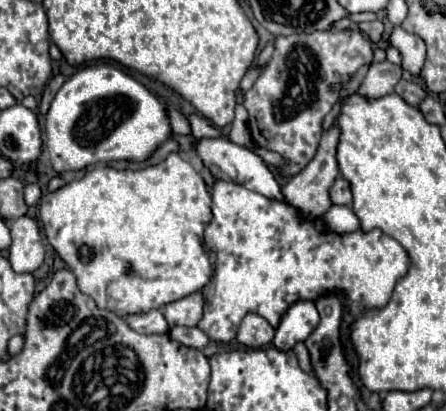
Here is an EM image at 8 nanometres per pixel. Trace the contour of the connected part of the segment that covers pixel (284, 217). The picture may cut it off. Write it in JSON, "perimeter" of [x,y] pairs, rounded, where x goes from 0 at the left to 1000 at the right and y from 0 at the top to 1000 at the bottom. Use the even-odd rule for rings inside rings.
{"perimeter":[[[504,438],[478,443],[473,482],[478,535],[460,555],[455,584],[478,645],[471,679],[478,693],[466,691],[453,706],[460,740],[446,798],[482,832],[518,832],[531,813],[536,783],[558,759],[590,769],[612,798],[621,798],[630,769],[652,740],[670,730],[706,730],[747,710],[769,710],[769,720],[787,735],[787,764],[805,774],[832,749],[859,749],[872,735],[890,681],[917,657],[917,623],[908,603],[845,555],[832,564],[800,560],[787,569],[751,569],[733,560],[720,530],[679,530],[679,521],[670,521],[670,511],[652,496],[603,487],[567,462]]]}

